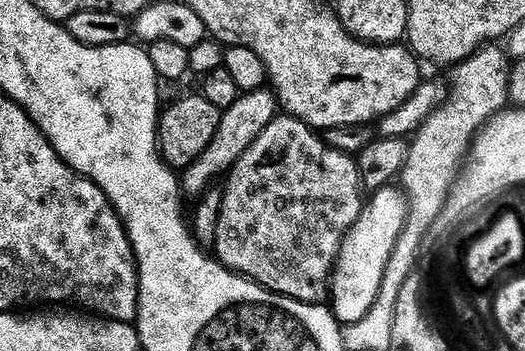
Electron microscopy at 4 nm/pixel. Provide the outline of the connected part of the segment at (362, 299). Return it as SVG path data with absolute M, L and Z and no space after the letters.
M383 197L372 198L375 200L373 200L372 203L370 200L370 202L366 204L362 218L344 244L341 264L337 275L337 284L333 291L333 310L335 317L339 320L340 324L343 325L350 325L361 321L362 318L373 309L375 303L378 301L378 293L382 287L382 279L385 277L386 267L394 255L395 246L402 235L403 227L407 224L406 214L401 213L401 215L398 215L398 213L395 212L393 204L386 203L385 200L379 198Z

